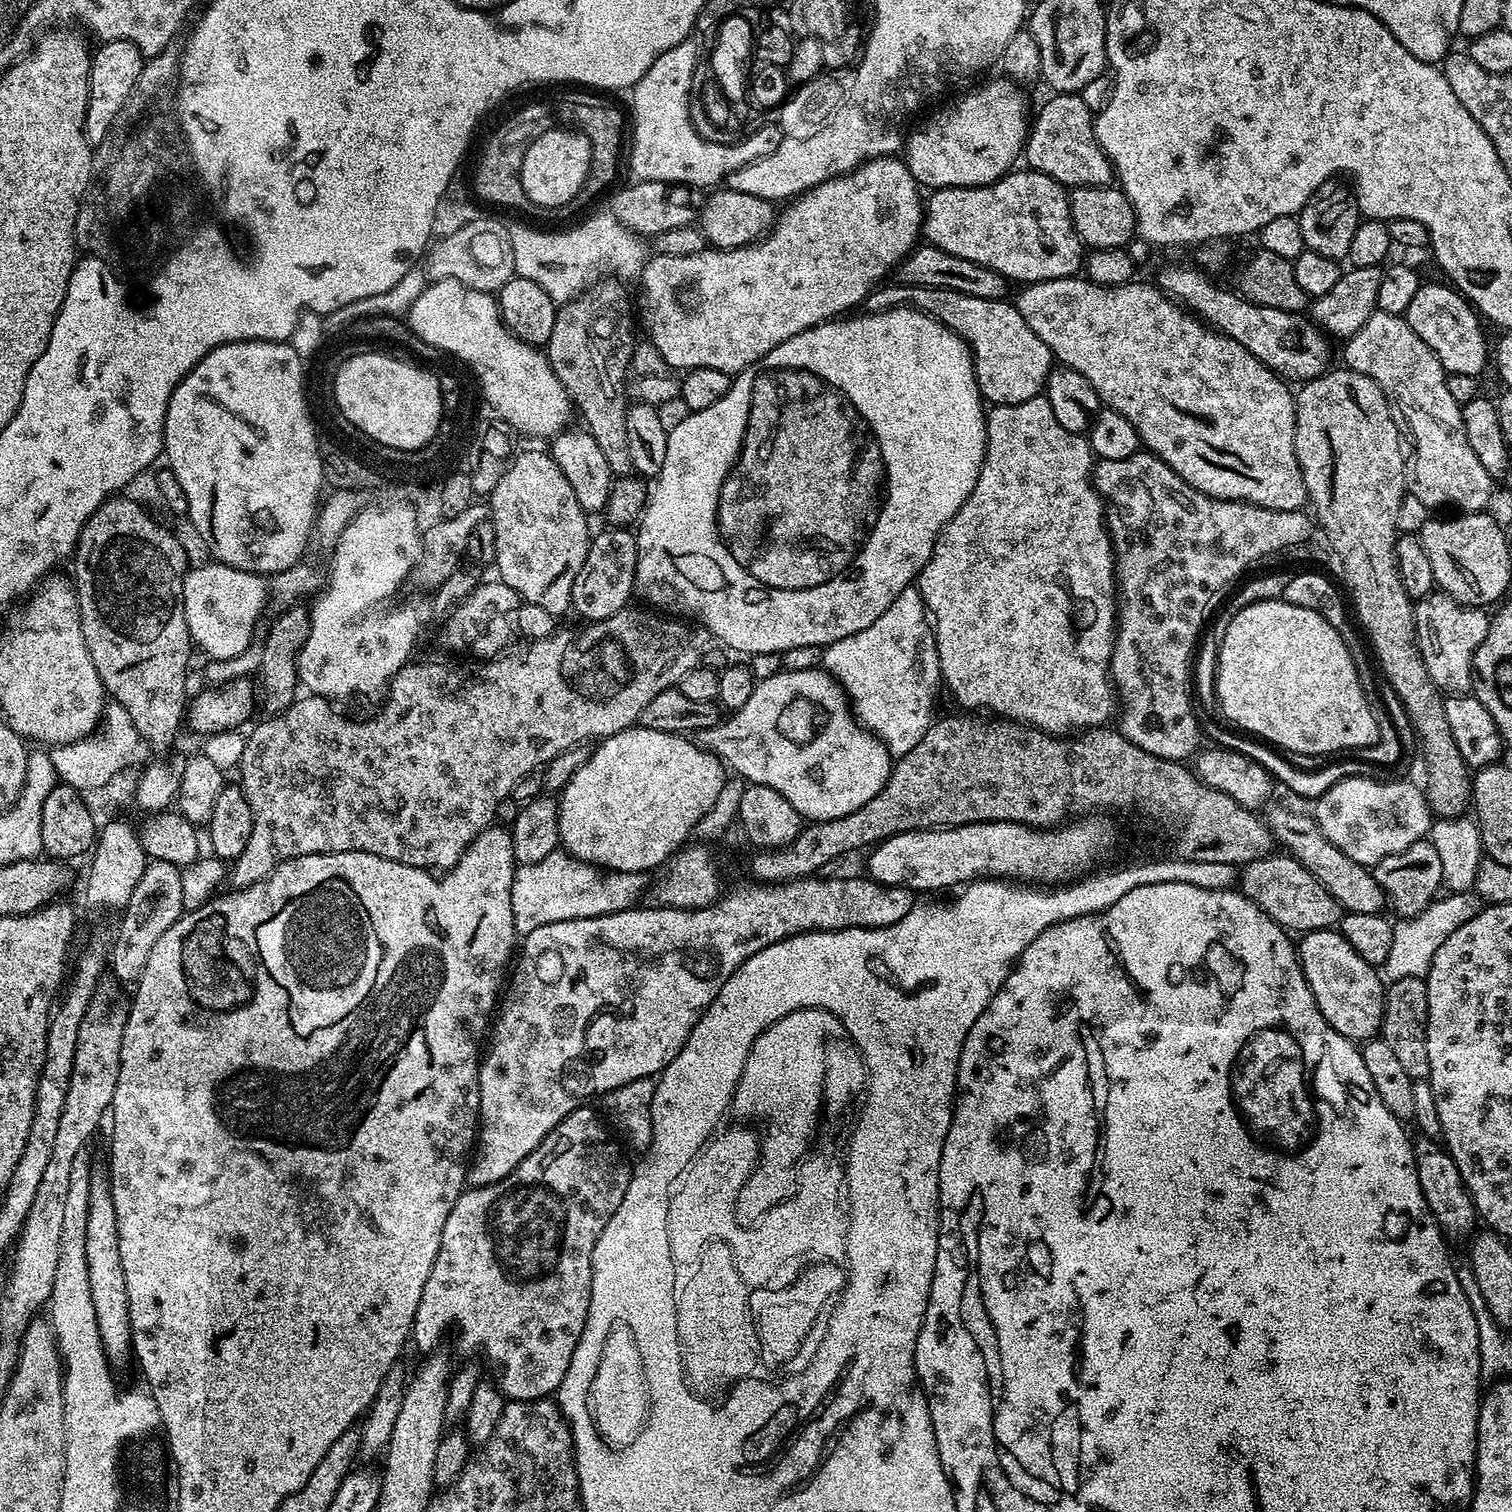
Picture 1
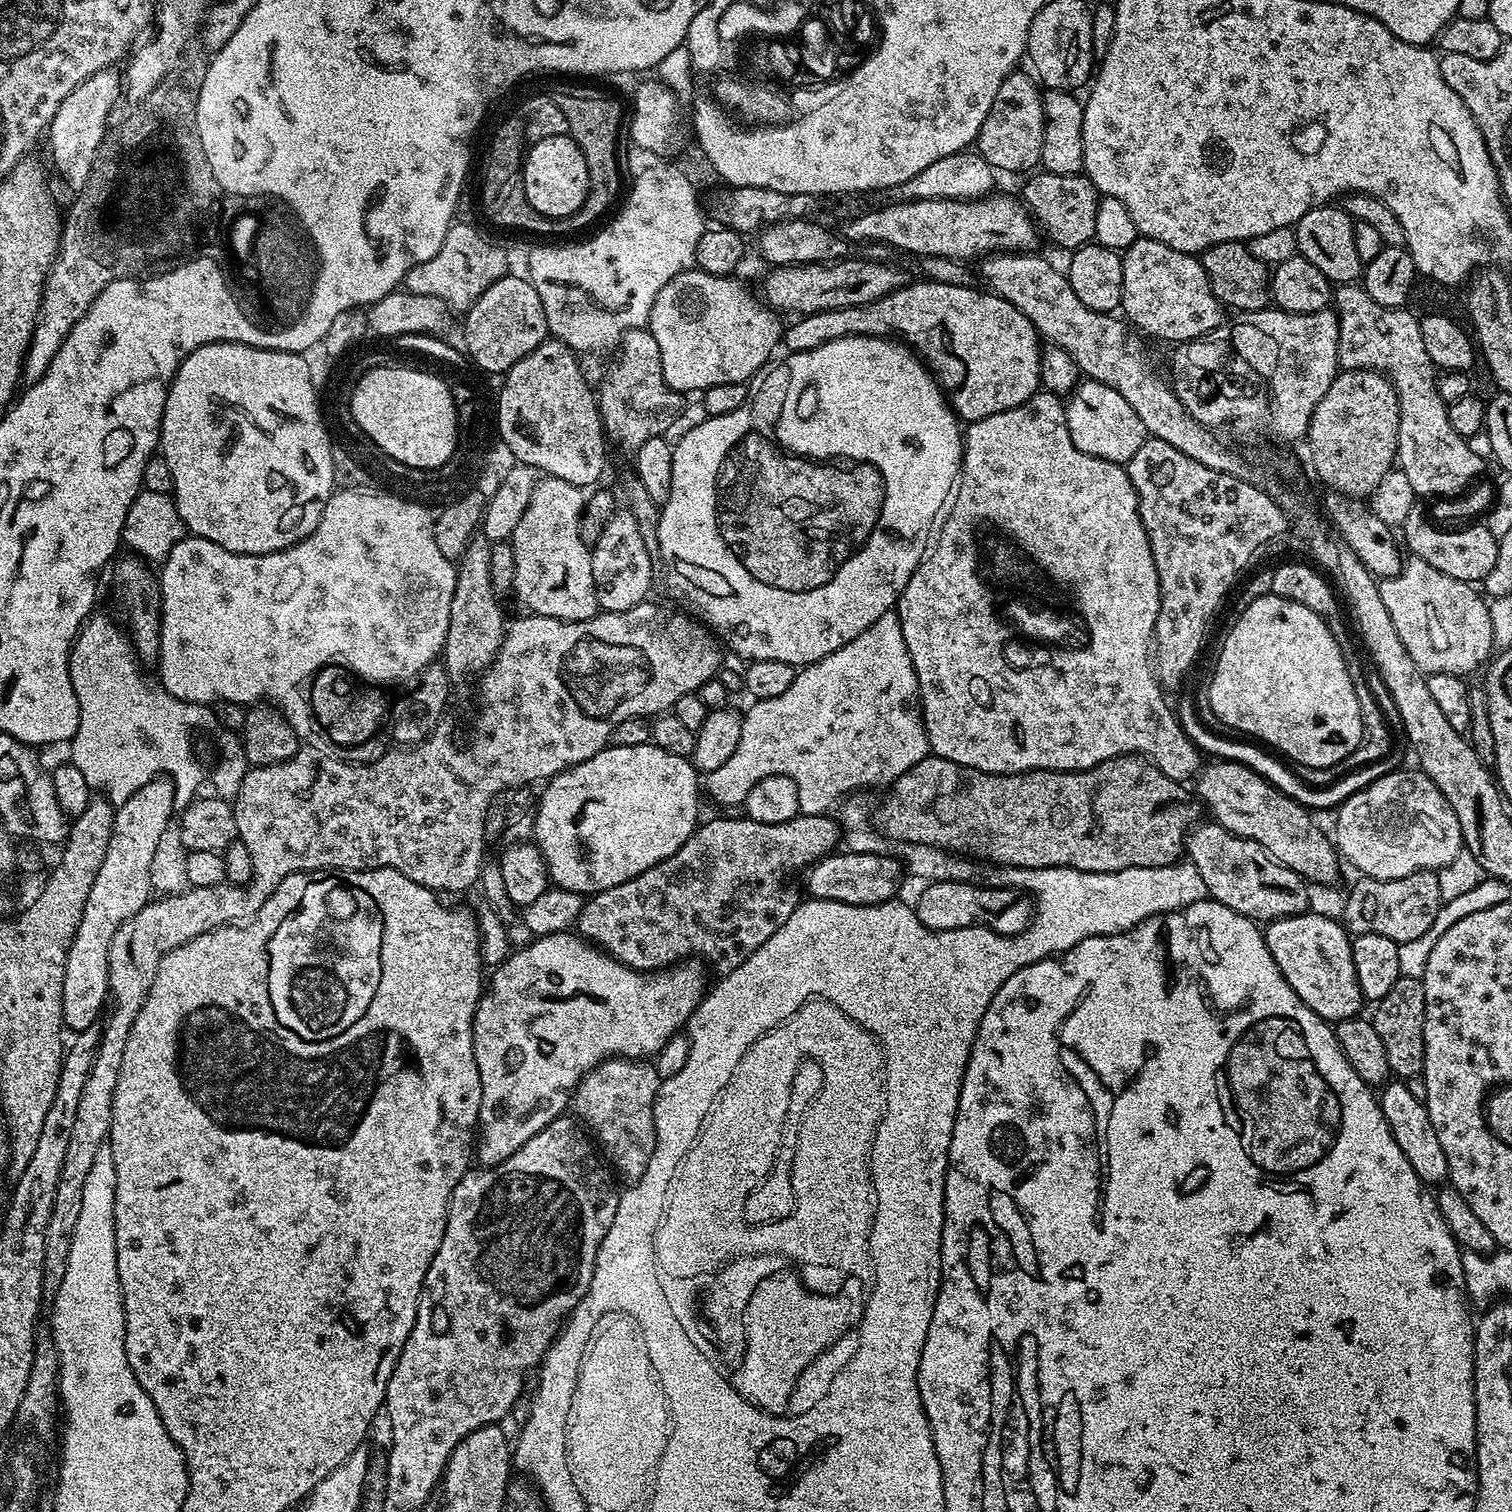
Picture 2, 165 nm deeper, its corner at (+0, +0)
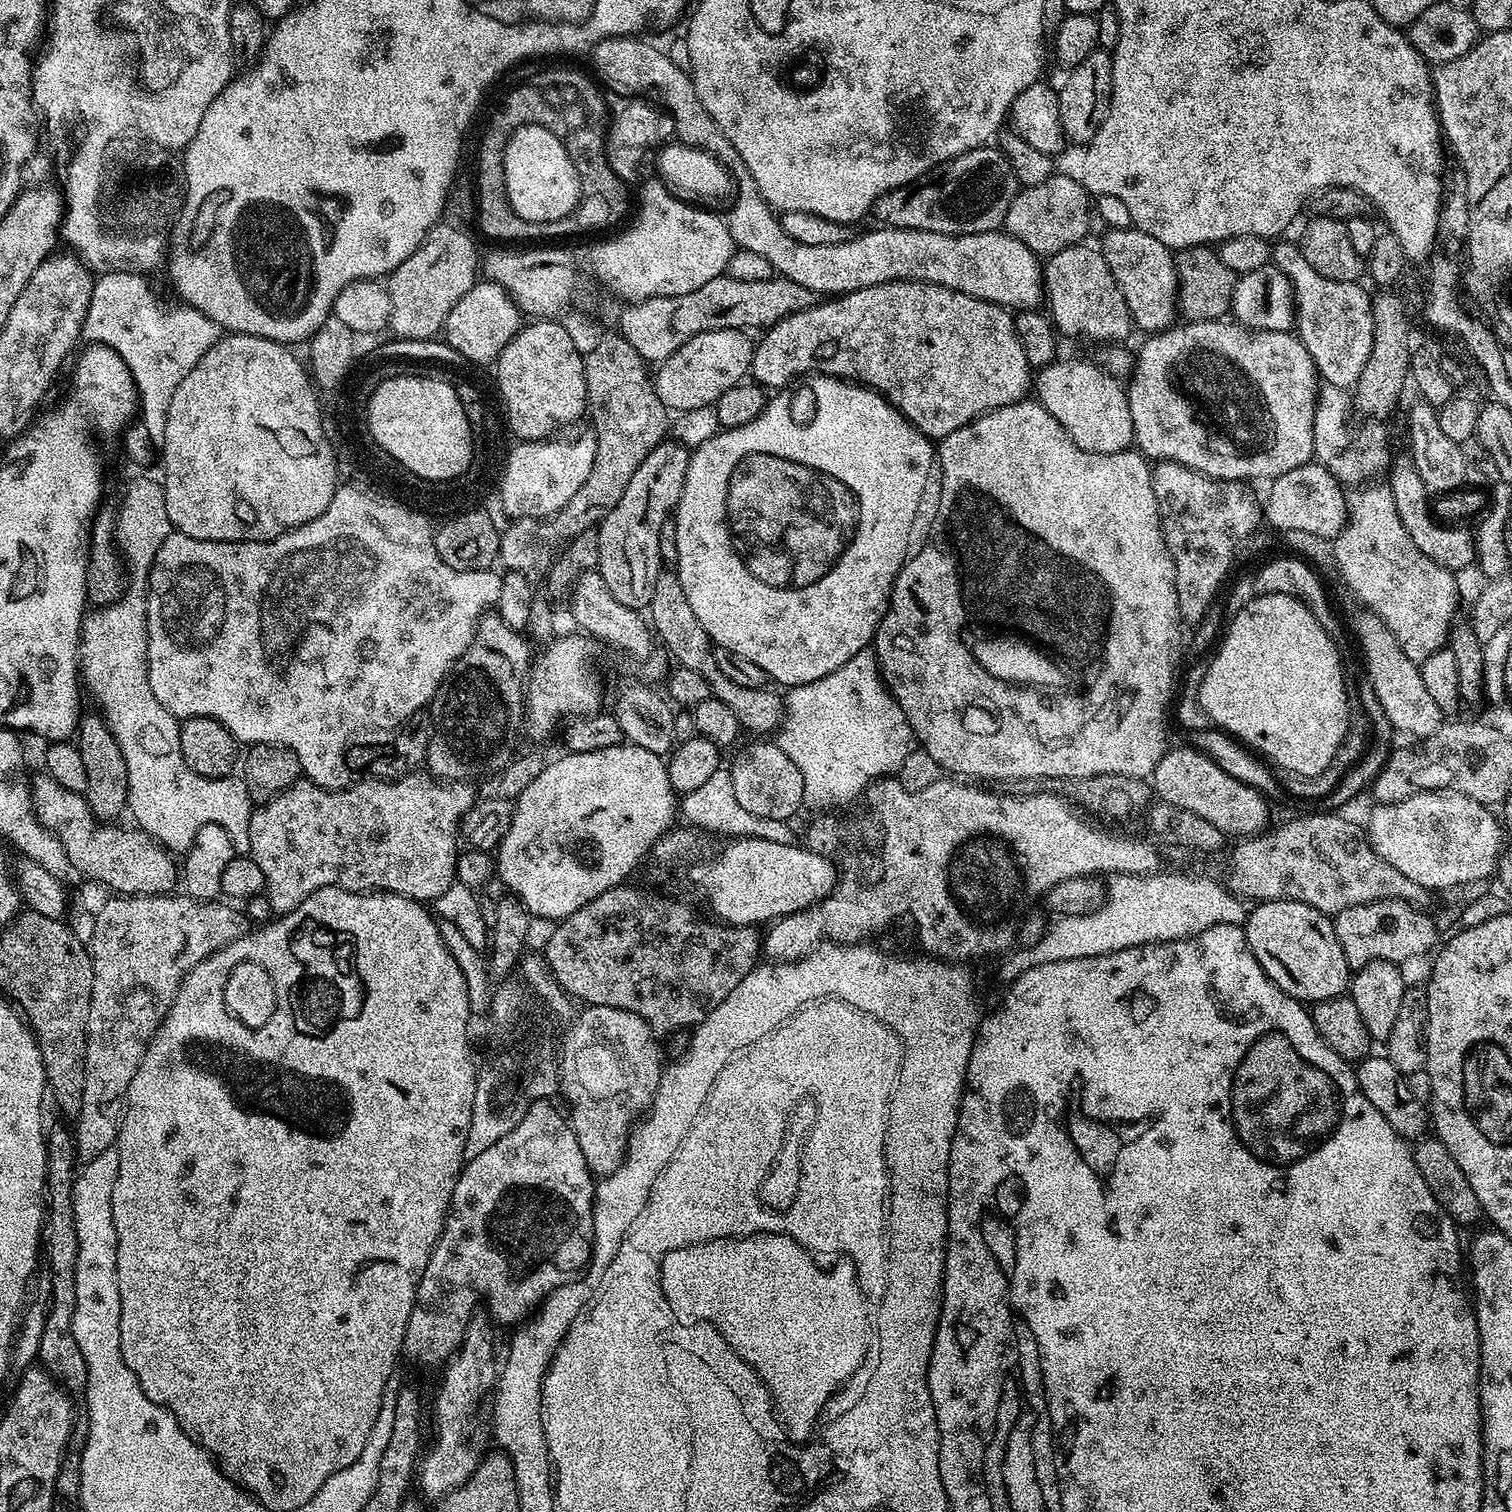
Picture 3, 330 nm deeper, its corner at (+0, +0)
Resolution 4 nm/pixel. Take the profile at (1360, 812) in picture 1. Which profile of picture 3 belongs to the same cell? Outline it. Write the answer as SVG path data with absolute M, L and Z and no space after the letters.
M1415 792L1397 804L1375 805L1376 809L1368 816L1366 835L1372 843L1372 848L1394 866L1394 870L1406 874L1410 882L1418 882L1418 886L1429 890L1443 888L1452 889L1460 884L1488 880L1490 864L1488 859L1492 856L1492 843L1495 840L1505 839L1506 833L1491 807L1480 804L1474 798L1457 792Z

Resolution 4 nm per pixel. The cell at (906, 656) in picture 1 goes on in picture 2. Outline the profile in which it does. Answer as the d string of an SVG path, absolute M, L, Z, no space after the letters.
M895 611L882 614L870 630L862 630L854 642L846 642L846 646L834 650L834 654L803 665L794 682L790 682L790 687L778 694L778 698L766 698L749 705L748 713L745 711L742 716L738 750L734 750L718 770L706 776L706 788L712 791L713 802L724 808L743 805L749 790L762 778L785 776L798 786L800 815L822 816L845 794L868 790L864 788L871 784L895 785L898 777L922 762L930 752L924 718L920 714L918 678Z

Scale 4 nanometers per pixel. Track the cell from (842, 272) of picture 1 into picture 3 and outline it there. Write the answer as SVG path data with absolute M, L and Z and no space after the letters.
M727 328L726 330L710 330L698 334L694 338L690 338L690 342L686 342L674 354L670 354L670 358L666 358L654 372L654 383L656 385L656 393L662 401L665 408L673 413L679 414L686 410L698 410L698 406L706 406L707 404L715 405L716 400L722 394L726 394L726 390L730 390L730 386L741 383L749 375L752 367L752 350L753 341L748 341L749 333L739 328Z

